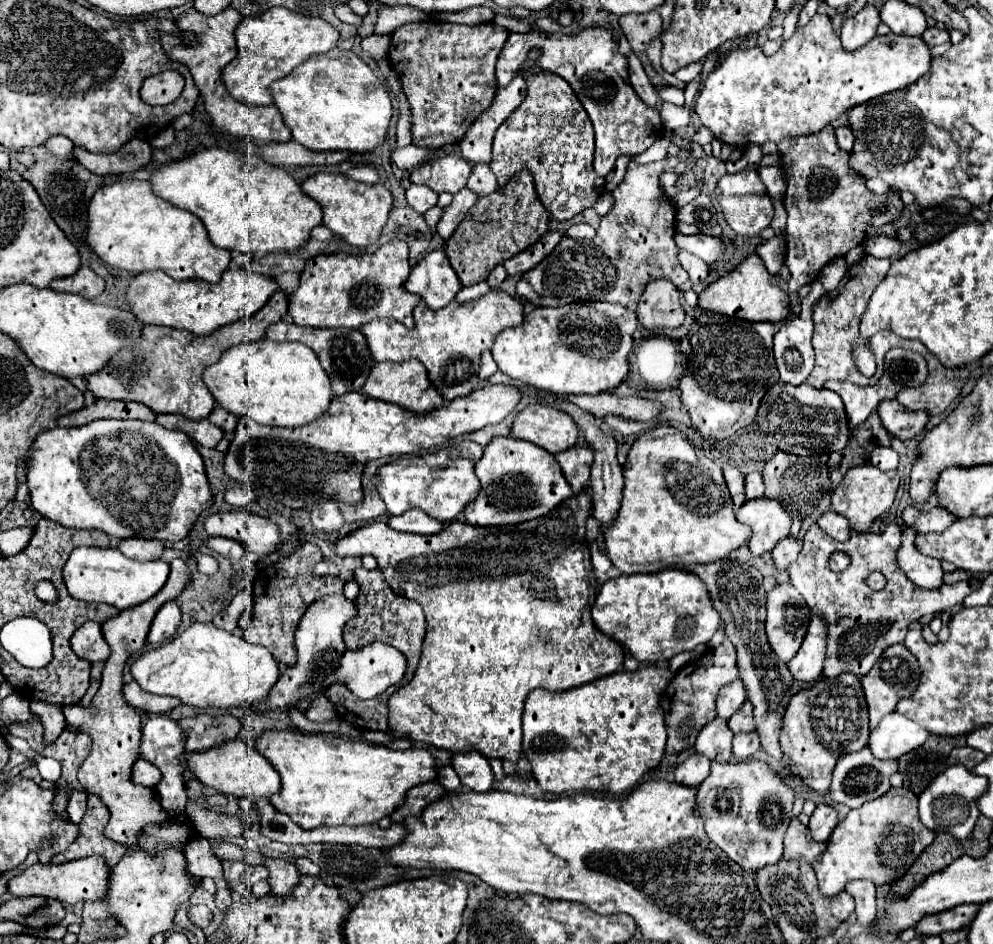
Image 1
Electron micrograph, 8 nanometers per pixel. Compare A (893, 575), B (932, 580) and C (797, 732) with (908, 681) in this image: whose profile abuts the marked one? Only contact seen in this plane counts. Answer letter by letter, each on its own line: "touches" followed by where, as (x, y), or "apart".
A: touches (880, 656)
B: apart
C: touches (865, 702)

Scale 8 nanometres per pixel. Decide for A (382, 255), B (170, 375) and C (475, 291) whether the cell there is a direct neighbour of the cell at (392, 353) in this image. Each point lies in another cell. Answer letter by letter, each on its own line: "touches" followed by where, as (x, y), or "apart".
A: touches (396, 319)
B: apart
C: touches (473, 299)

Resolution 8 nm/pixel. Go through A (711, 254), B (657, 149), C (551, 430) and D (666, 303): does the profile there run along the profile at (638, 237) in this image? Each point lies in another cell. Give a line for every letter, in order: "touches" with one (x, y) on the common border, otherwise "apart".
A: touches (675, 240)
B: touches (648, 162)
C: apart
D: touches (651, 281)

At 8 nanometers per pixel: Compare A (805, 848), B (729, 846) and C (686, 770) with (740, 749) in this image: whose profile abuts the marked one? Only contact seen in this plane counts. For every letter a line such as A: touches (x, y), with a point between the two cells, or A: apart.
A: apart
B: touches (743, 760)
C: apart

